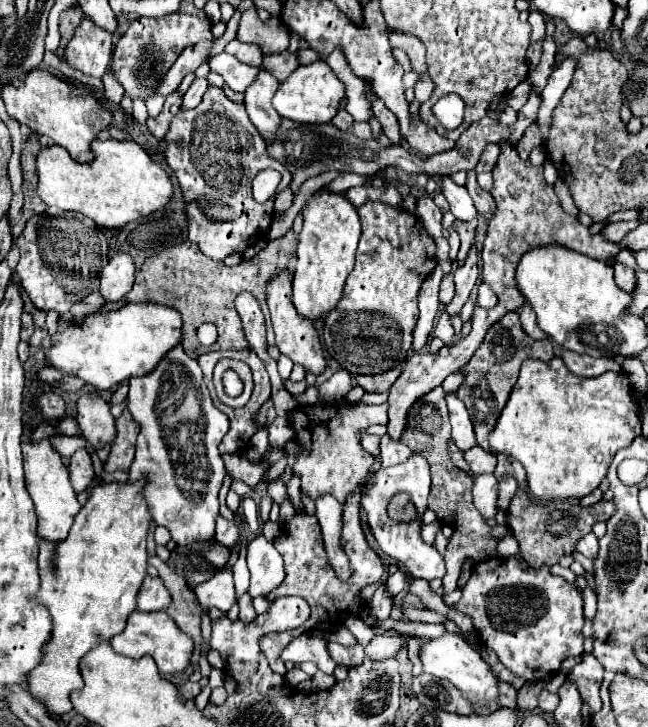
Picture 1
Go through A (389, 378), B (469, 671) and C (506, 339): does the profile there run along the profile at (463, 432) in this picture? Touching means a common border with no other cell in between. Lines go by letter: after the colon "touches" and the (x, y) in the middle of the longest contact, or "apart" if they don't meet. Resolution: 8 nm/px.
A: apart
B: apart
C: touches (469, 416)

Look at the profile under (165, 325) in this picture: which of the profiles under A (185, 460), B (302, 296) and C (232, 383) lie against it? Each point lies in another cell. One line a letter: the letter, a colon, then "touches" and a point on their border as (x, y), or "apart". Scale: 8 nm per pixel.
A: touches (155, 366)
B: apart
C: apart

